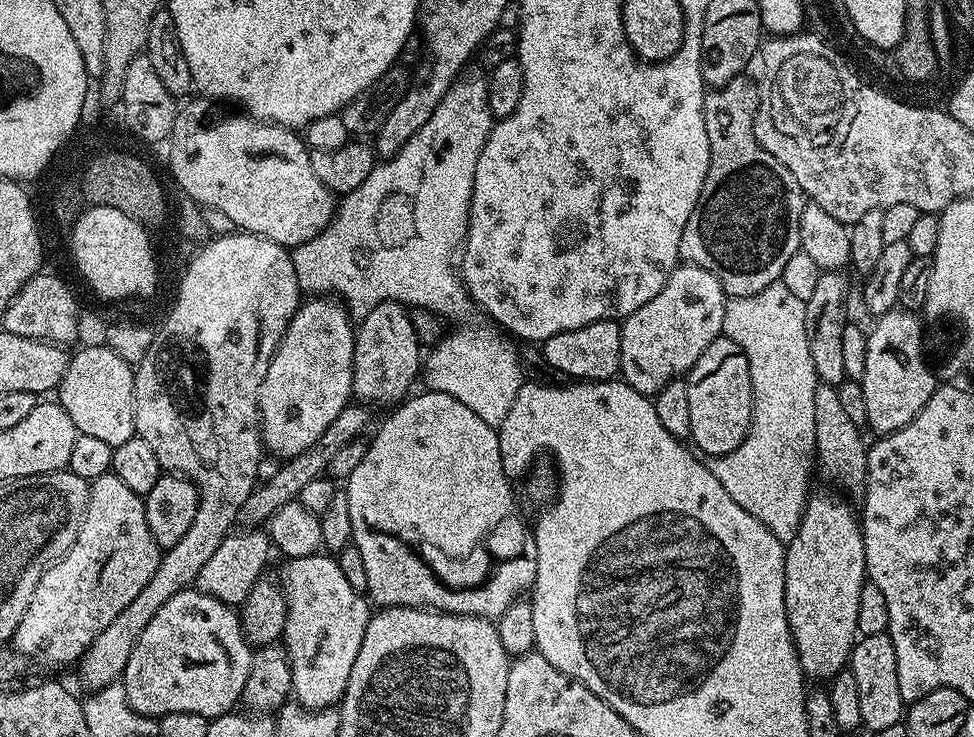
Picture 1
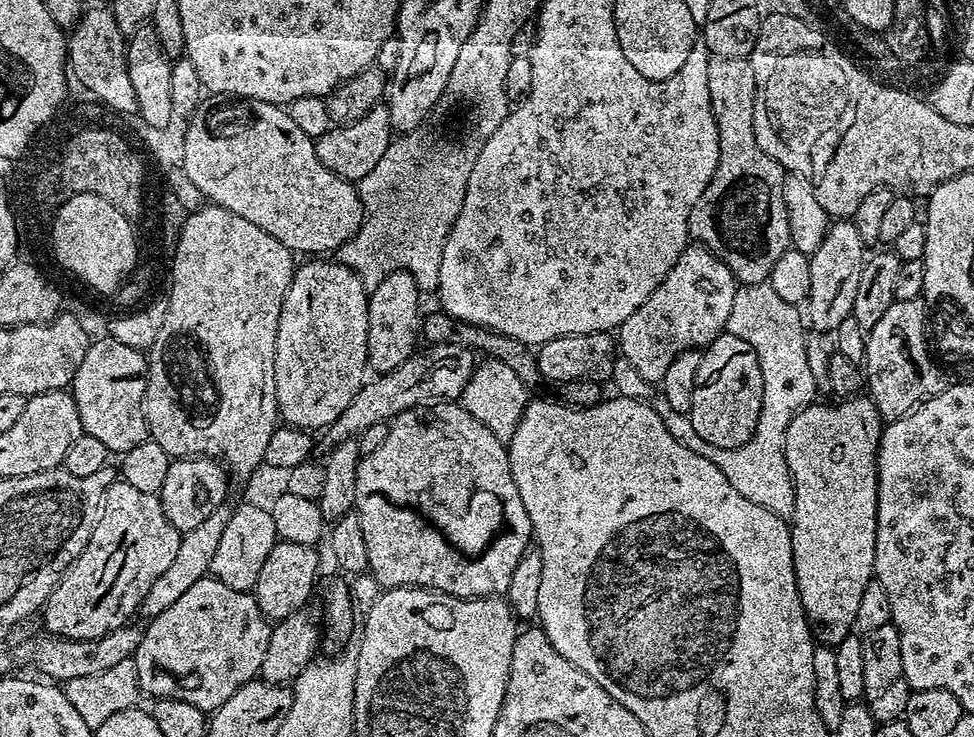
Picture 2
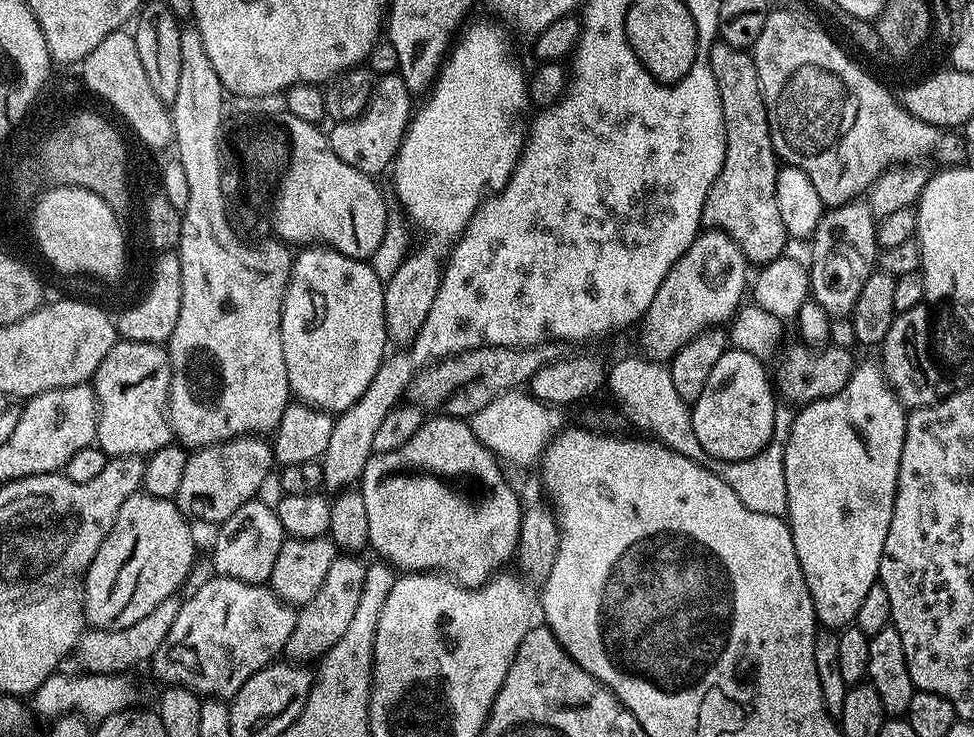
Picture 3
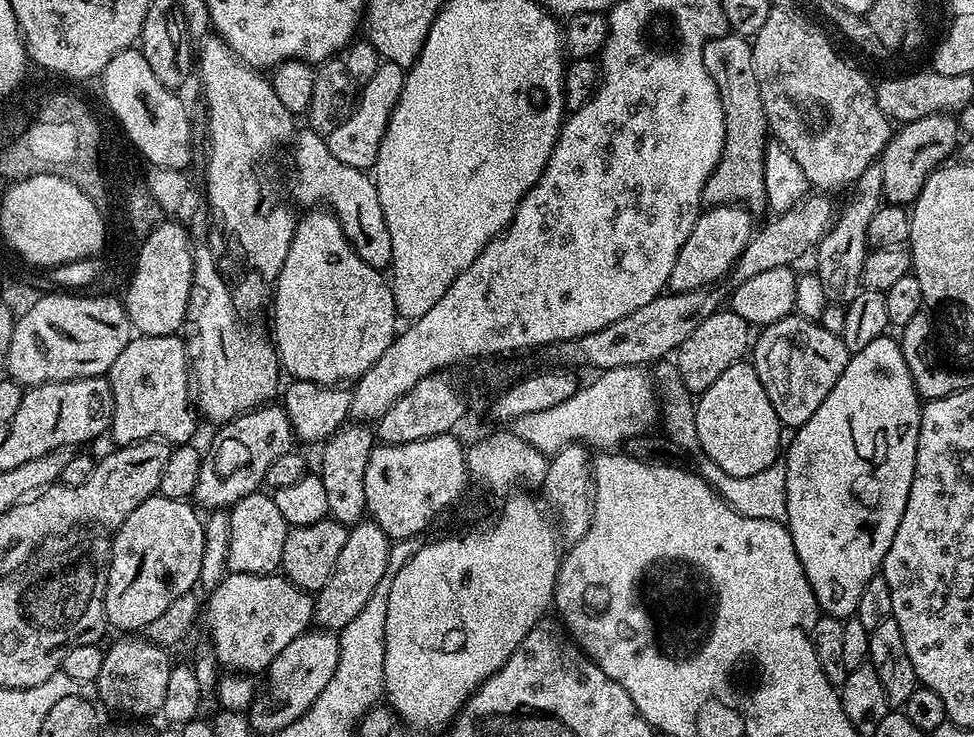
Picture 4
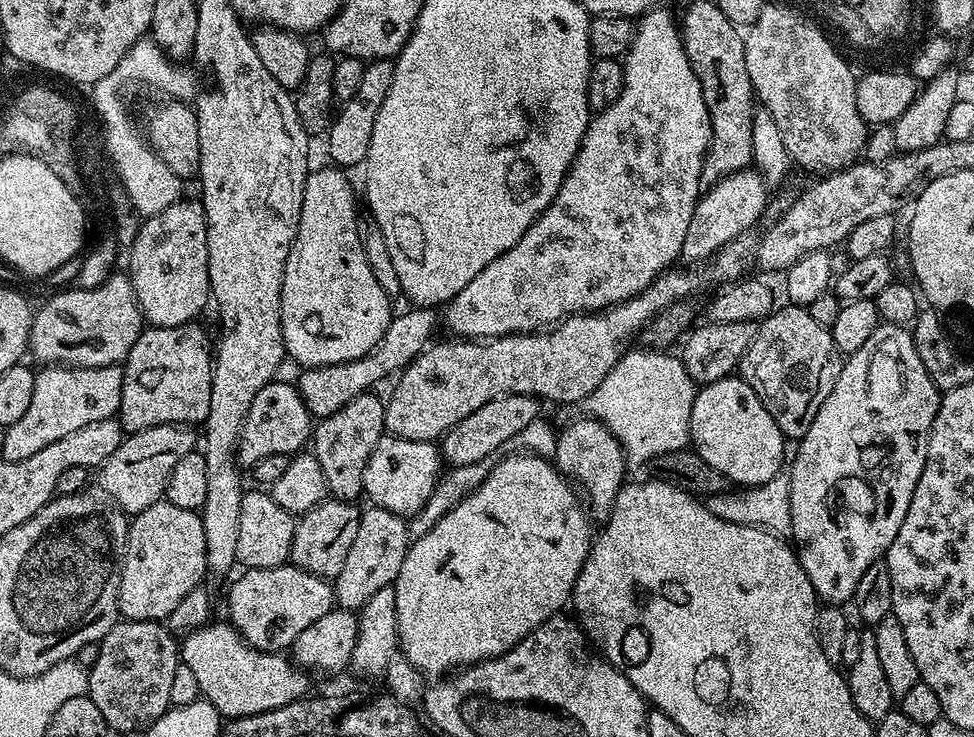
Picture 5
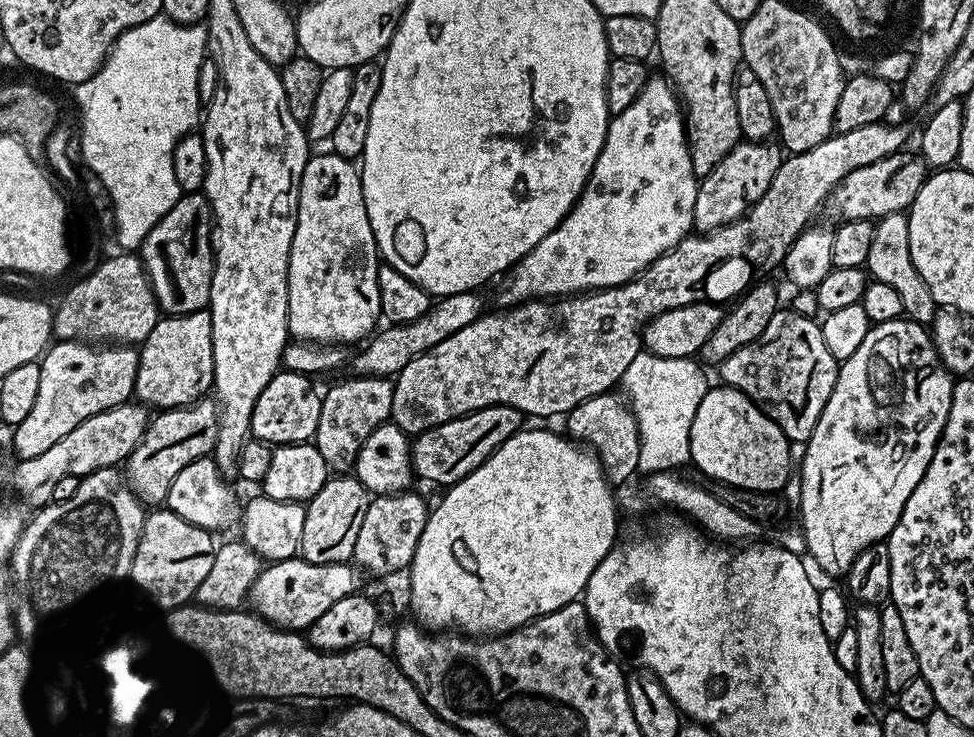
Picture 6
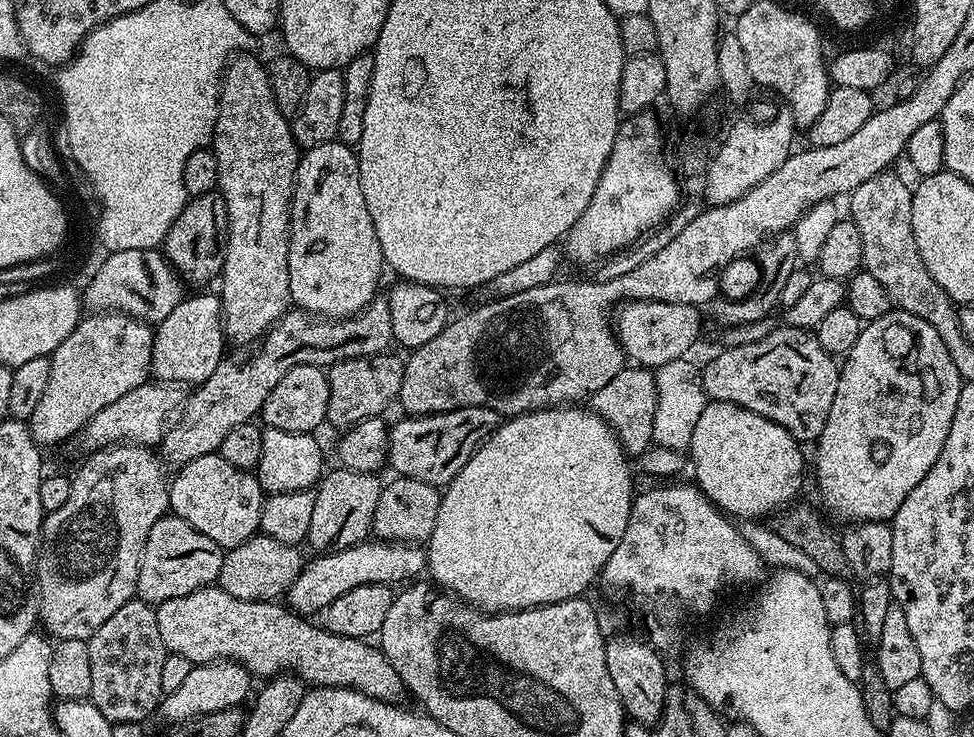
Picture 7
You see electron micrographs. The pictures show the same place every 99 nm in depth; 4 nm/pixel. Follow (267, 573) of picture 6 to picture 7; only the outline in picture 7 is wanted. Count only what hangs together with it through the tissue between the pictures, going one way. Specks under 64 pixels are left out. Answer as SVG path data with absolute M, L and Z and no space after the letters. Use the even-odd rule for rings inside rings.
M369 538L363 544L355 544L341 552L320 554L312 559L305 563L304 569L286 593L287 607L305 618L311 617L311 612L323 613L334 602L334 598L342 598L342 594L347 594L358 586L403 585L423 577L420 575L425 575L428 567L428 553L420 544L404 544L400 540L379 538Z

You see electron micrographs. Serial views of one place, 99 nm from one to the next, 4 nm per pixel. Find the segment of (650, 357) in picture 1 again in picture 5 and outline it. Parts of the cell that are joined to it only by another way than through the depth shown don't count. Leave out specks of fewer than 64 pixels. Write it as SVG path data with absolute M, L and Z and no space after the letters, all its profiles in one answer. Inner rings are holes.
M755 170L735 172L707 189L694 206L694 218L690 218L690 227L686 229L680 260L688 266L700 266L696 264L703 260L711 261L727 244L751 233L751 228L759 222L768 204L768 192L769 185L764 183L760 173Z

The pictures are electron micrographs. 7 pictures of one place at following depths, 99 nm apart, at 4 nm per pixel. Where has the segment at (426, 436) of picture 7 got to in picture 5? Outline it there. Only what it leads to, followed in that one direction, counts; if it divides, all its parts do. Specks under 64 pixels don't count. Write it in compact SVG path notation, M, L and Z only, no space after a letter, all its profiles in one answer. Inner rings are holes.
M510 394L494 398L486 402L486 406L478 406L474 414L466 414L462 422L458 422L444 433L438 444L440 455L453 468L487 461L491 452L502 446L503 448L508 446L515 435L529 426L530 422L540 418L542 416L540 408L542 408L541 401L535 396L526 394Z

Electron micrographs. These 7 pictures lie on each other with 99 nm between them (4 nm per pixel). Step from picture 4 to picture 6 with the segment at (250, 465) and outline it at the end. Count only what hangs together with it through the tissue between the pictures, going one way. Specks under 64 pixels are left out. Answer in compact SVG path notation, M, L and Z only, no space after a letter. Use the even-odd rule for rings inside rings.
M281 370L258 394L258 402L254 402L254 414L252 415L251 435L261 440L267 440L273 446L282 444L303 444L311 441L318 430L318 418L322 414L322 396L312 385L313 377L303 372L290 372Z

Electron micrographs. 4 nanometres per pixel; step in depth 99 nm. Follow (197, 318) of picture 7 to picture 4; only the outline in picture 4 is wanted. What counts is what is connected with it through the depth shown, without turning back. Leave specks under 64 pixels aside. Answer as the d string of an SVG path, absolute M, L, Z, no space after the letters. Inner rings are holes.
M137 335L128 341L126 350L122 350L122 354L118 354L118 358L114 358L114 362L106 374L106 379L112 391L110 437L112 436L113 441L111 443L113 445L137 444L140 440L153 438L163 438L172 446L191 441L193 434L196 433L198 420L194 415L194 400L190 395L188 349L185 348L183 339L179 335Z

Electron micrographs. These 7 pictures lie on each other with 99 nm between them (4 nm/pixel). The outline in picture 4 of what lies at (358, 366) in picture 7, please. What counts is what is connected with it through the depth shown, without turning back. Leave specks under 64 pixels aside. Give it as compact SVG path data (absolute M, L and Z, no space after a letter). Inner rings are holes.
M356 422L335 432L332 437L323 441L322 447L319 449L321 452L318 474L322 478L322 486L326 486L328 516L342 525L351 526L365 519L368 511L366 466L373 447L373 429L363 423Z

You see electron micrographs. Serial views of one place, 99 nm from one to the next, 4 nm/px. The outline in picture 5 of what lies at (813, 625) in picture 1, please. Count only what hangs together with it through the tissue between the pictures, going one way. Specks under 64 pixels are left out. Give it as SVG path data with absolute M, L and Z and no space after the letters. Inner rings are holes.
M881 323L880 327L874 330L874 334L870 334L870 338L866 338L865 344L862 346L862 350L851 353L844 360L842 370L838 374L838 382L834 386L834 390L830 390L830 394L826 394L826 402L822 402L822 406L818 410L818 414L814 414L814 422L810 422L810 430L806 430L806 434L795 445L796 457L791 457L790 468L792 469L787 473L790 478L790 518L792 519L792 530L790 533L791 543L796 549L796 557L800 560L802 570L806 570L806 578L810 578L810 586L814 586L817 597L825 605L828 606L844 606L855 597L858 590L858 578L862 578L862 574L866 574L866 570L872 564L877 563L887 553L890 542L894 542L894 534L898 534L898 526L902 526L902 518L906 518L906 510L910 506L910 498L914 494L914 486L918 486L918 478L922 474L924 469L924 463L926 462L926 450L928 449L928 435L930 434L930 426L934 422L934 418L938 414L938 406L940 405L940 397L942 393L939 388L936 387L935 382L930 378L930 374L926 374L926 366L922 366L922 358L918 358L918 350L914 346L914 338L911 331L907 327L899 324L885 324Z

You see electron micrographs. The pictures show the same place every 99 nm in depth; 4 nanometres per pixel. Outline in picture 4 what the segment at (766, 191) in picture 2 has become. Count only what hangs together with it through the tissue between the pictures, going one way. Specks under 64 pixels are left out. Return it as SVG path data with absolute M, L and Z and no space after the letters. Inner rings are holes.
M721 34L705 42L704 61L722 98L726 138L718 166L714 166L704 187L703 203L708 206L730 204L752 214L763 213L766 208L764 156L768 153L770 129L762 106L762 90L758 90L758 78L754 74L752 45L745 37Z

